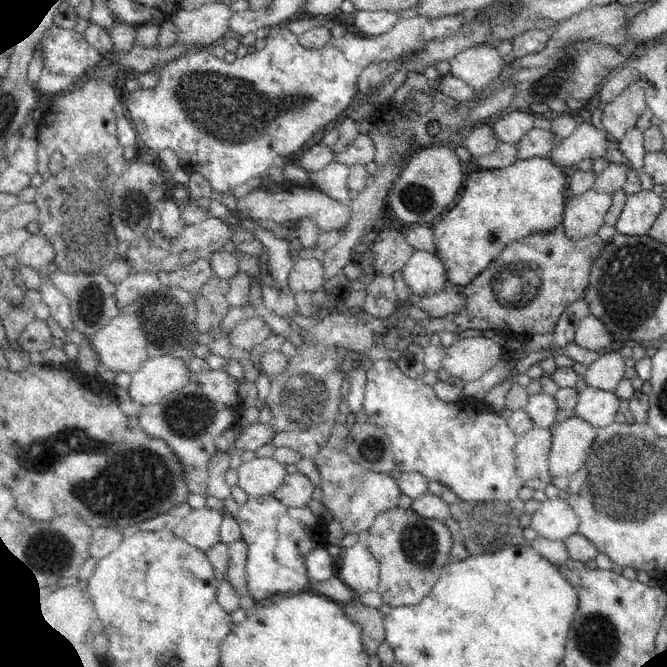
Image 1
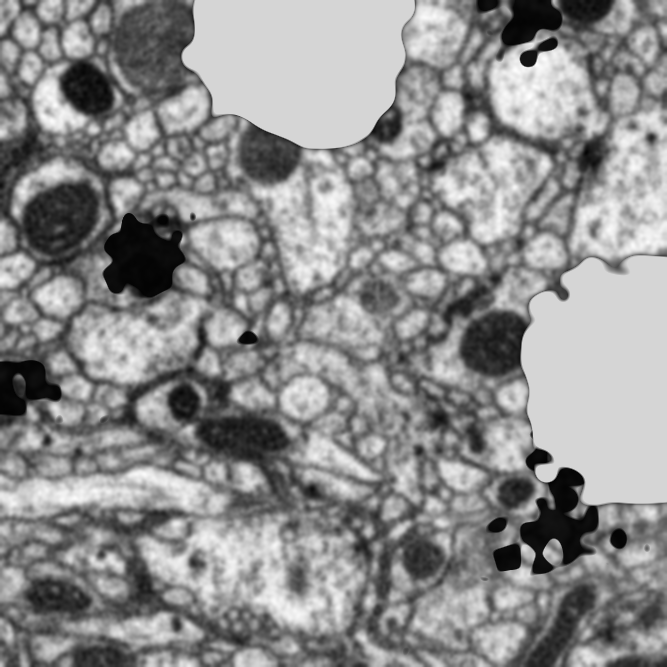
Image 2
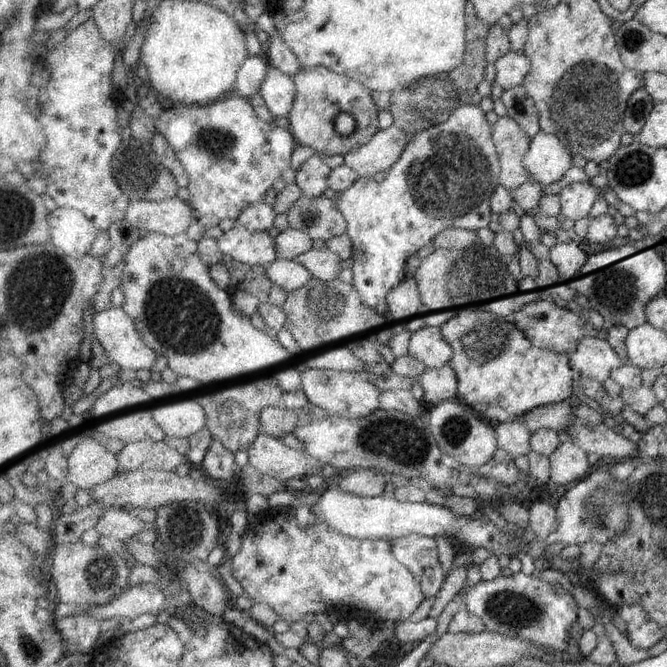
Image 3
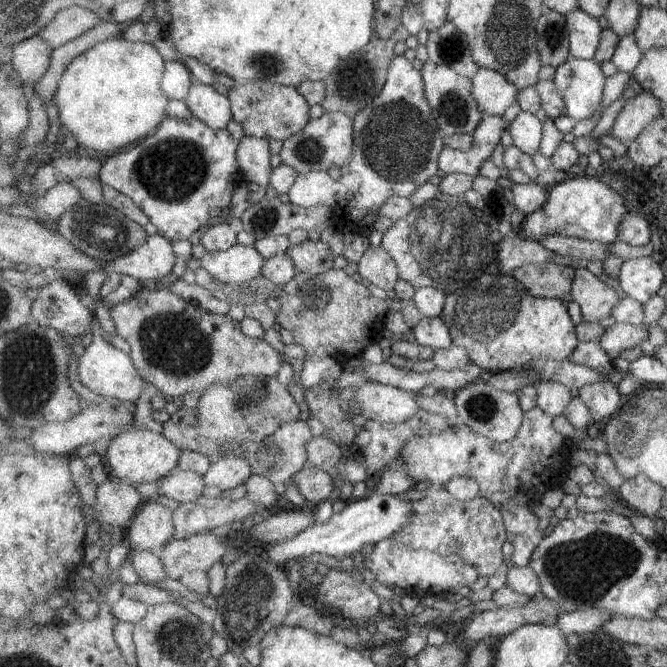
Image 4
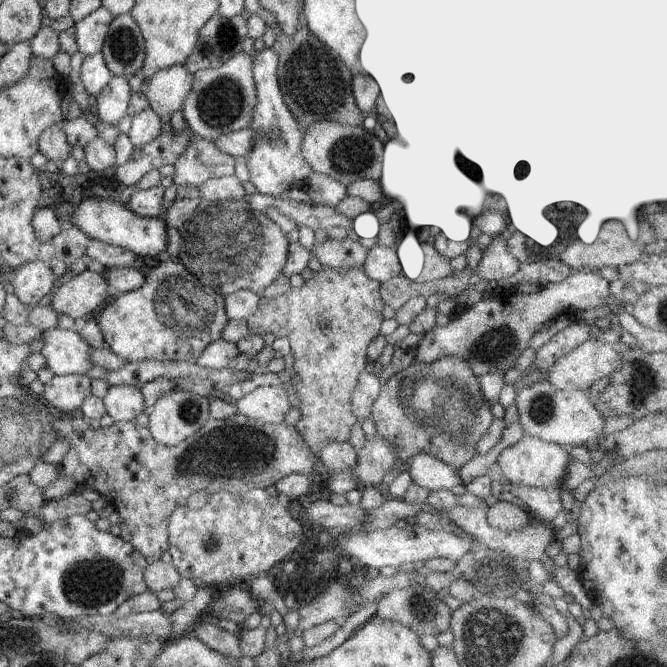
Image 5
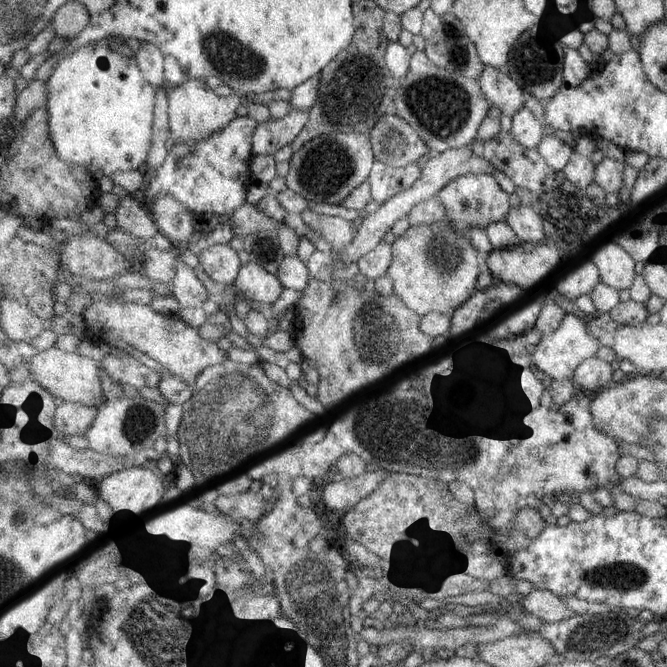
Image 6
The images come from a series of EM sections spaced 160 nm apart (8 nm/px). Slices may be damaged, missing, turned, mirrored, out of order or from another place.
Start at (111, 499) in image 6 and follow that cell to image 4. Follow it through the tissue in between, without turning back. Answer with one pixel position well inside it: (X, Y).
(140, 457)

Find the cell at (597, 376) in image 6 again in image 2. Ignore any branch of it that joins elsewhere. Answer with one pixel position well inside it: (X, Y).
(68, 415)

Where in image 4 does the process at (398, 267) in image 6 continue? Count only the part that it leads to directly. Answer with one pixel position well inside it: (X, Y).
(444, 244)

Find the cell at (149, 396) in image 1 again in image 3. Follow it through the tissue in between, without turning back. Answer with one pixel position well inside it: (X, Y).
(119, 336)

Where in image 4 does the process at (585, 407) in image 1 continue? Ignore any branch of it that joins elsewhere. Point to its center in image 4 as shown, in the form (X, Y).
(528, 131)

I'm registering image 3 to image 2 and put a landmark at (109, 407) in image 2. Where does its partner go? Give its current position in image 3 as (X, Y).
(525, 452)

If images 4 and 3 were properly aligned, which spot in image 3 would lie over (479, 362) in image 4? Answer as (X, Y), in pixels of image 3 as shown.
(461, 388)

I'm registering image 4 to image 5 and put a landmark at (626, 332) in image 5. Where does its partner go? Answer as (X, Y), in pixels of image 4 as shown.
(40, 332)

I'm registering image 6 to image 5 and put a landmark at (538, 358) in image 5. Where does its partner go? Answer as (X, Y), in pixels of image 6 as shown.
(140, 376)

